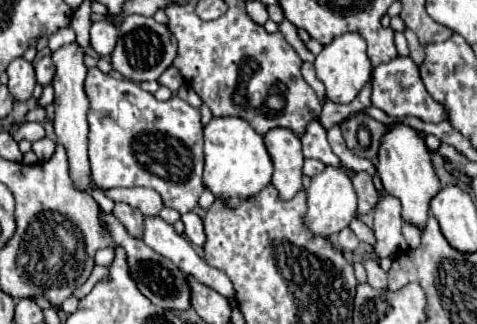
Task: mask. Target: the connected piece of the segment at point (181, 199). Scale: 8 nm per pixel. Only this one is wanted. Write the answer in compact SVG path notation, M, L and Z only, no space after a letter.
M98 68L88 70L86 96L90 100L90 166L96 188L146 186L162 196L164 206L180 214L194 210L204 190L200 112L178 96L158 102L136 82L116 80Z

